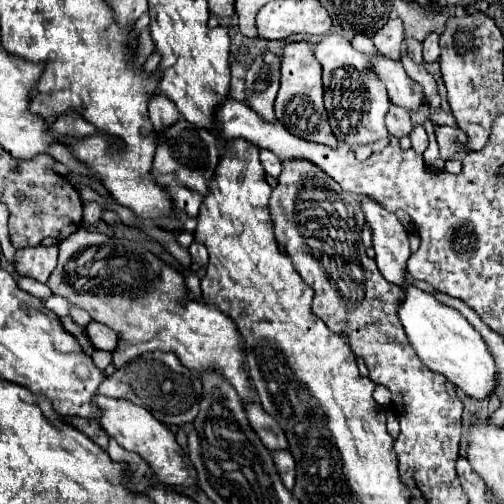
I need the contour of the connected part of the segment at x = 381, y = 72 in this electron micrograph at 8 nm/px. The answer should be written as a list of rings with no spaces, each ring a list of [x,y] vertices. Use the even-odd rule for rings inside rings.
[[[374,54],[372,70],[378,76],[378,80],[386,86],[392,104],[398,104],[406,110],[416,110],[422,104],[422,88],[418,82],[408,78],[400,60],[392,60],[384,54]]]

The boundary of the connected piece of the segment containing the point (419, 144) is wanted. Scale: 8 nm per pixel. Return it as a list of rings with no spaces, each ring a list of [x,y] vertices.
[[[414,126],[412,132],[410,132],[410,140],[412,140],[414,150],[422,154],[428,148],[428,134],[426,134],[424,126]]]

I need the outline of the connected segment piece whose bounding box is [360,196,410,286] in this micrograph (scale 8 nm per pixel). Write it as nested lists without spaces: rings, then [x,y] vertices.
[[[360,196],[360,206],[366,216],[366,224],[372,230],[372,248],[376,250],[376,264],[388,282],[404,284],[406,260],[410,258],[408,234],[394,212],[370,196]]]

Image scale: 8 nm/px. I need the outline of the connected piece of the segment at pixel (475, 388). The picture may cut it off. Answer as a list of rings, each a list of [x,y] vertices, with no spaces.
[[[402,286],[404,298],[398,304],[398,318],[402,328],[416,350],[418,358],[432,370],[446,376],[460,390],[472,398],[486,398],[496,388],[496,366],[490,356],[484,338],[472,328],[472,324],[454,308],[440,304],[432,294],[412,286]]]

